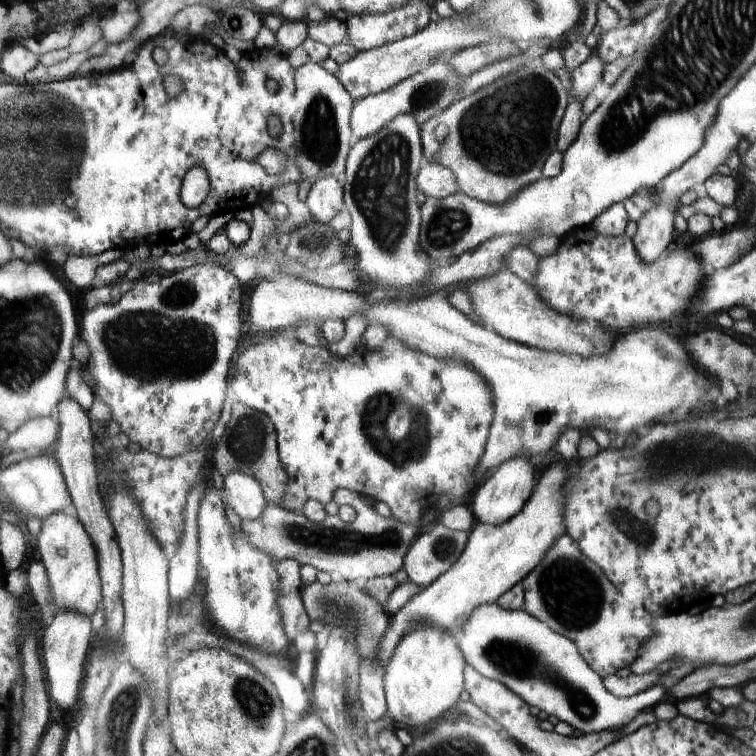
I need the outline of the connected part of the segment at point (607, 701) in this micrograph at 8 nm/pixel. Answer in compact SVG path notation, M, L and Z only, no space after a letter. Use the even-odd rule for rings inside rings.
M496 604L481 605L476 610L476 614L472 614L472 622L468 620L454 640L459 646L460 653L464 652L464 656L468 656L467 662L474 664L474 670L478 674L504 684L505 688L510 689L537 712L546 711L554 721L569 724L576 733L582 731L584 734L602 733L609 729L622 730L636 718L638 712L650 709L650 706L656 705L658 700L666 696L666 688L659 683L635 696L626 699L615 698L606 691L603 678L587 664L587 660L582 656L574 641L552 632L545 623L542 624L542 621L537 620L528 612L506 612Z

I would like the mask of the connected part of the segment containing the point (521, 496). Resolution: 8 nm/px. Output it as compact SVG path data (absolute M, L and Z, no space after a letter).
M527 457L508 460L498 470L492 471L478 486L478 491L472 500L472 514L476 523L500 527L523 511L523 508L529 503L528 498L533 496L534 472L532 468L536 467L536 464L532 465L529 460Z

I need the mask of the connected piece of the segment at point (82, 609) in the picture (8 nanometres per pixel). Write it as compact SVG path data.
M65 510L49 516L43 522L38 544L40 560L46 564L50 574L52 598L58 604L58 612L76 610L90 618L94 616L104 600L99 550L78 514Z

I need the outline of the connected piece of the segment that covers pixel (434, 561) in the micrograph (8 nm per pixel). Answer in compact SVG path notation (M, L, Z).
M436 522L435 526L432 526L432 531L428 529L428 532L422 532L415 539L410 551L406 554L403 570L409 577L409 581L420 588L435 583L444 572L447 572L459 561L459 557L466 550L467 540L468 534L466 532L456 531L447 528L446 525L442 525L440 522Z

